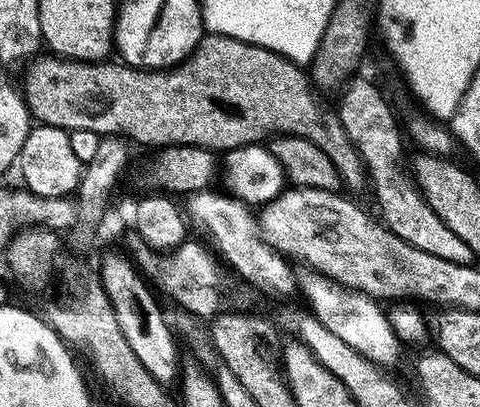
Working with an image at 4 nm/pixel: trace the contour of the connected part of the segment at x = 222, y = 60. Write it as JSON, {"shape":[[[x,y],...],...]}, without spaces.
{"shape":[[[208,34],[193,60],[169,76],[151,77],[131,65],[124,66],[117,61],[89,68],[41,57],[28,69],[24,95],[39,125],[56,127],[69,133],[88,130],[100,138],[128,135],[135,145],[150,148],[157,144],[167,146],[174,141],[178,146],[204,148],[215,154],[232,154],[246,148],[269,120],[283,120],[286,124],[295,124],[299,128],[295,129],[318,146],[325,158],[331,162],[331,167],[334,167],[341,180],[340,194],[356,206],[368,219],[369,224],[389,229],[392,217],[385,205],[379,179],[376,178],[368,158],[364,158],[360,146],[356,146],[338,107],[323,108],[318,102],[319,97],[312,85],[310,71],[305,64],[280,58],[269,50],[260,50],[257,46],[248,46],[236,38]]]}

